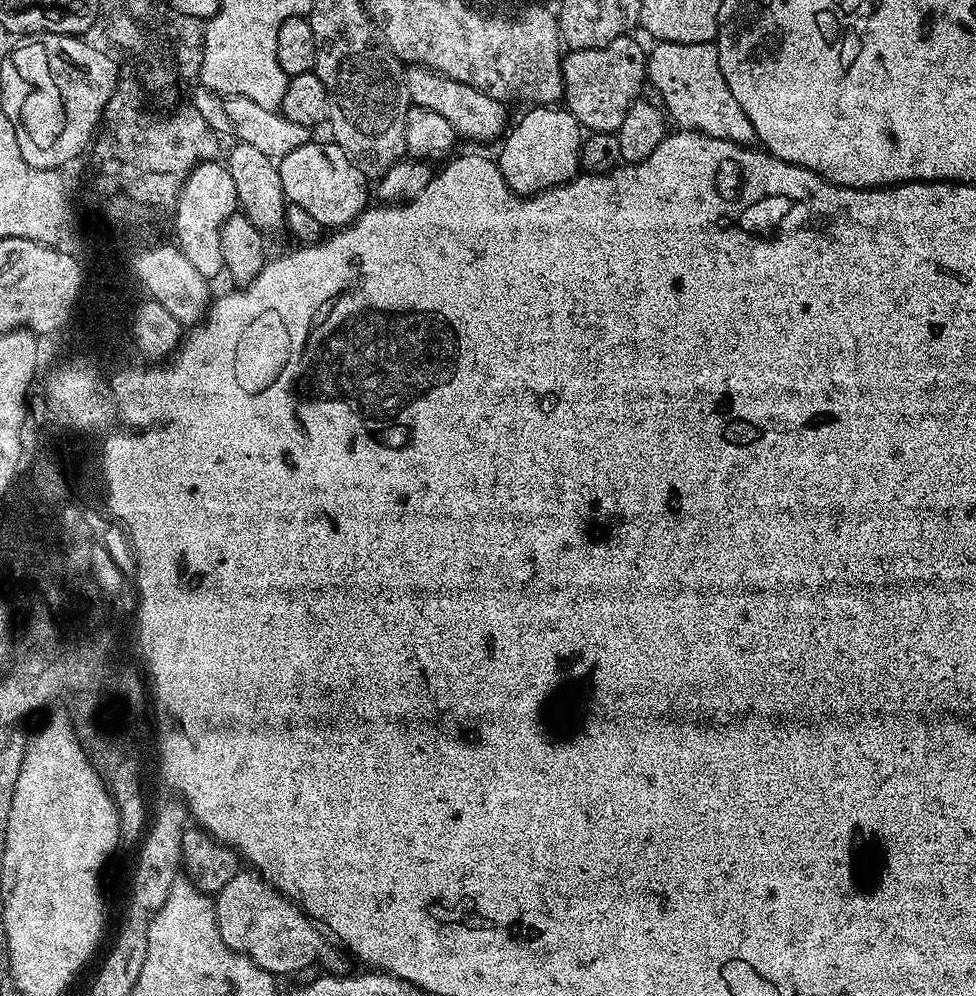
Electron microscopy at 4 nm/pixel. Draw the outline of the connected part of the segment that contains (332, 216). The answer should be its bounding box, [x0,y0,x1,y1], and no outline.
[278,142,370,230]

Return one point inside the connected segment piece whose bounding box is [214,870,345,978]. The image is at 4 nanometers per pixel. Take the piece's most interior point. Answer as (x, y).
(254, 918)

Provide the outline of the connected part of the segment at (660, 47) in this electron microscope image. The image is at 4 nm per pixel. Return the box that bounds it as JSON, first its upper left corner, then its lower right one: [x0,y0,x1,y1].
[646,42,757,146]

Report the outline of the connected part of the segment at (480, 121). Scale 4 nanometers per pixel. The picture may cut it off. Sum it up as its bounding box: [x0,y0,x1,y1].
[404,66,508,140]

